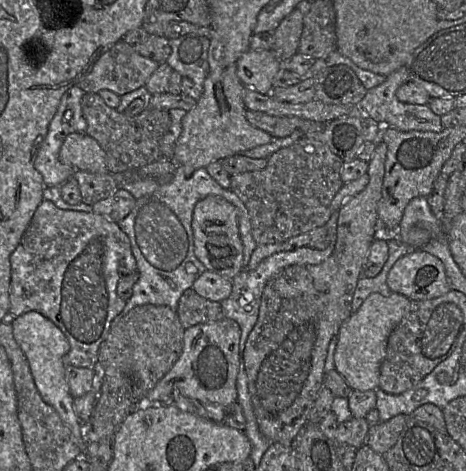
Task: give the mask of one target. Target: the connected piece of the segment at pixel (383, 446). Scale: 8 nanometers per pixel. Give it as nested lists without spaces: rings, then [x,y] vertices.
[[[398,415],[386,422],[371,425],[366,444],[375,452],[385,455],[397,442],[410,416]]]

